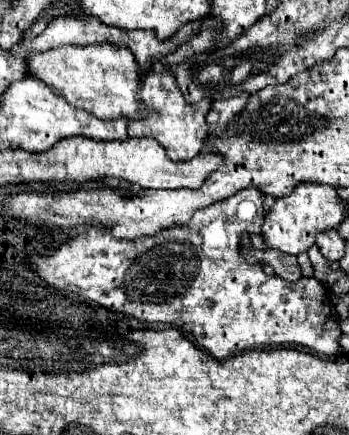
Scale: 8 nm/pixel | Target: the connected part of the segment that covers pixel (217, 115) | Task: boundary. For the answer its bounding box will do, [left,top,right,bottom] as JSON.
[207,93,249,133]

